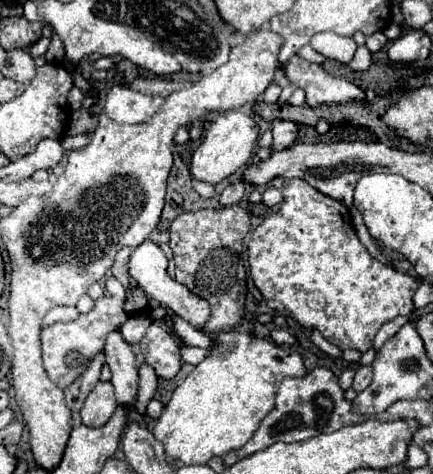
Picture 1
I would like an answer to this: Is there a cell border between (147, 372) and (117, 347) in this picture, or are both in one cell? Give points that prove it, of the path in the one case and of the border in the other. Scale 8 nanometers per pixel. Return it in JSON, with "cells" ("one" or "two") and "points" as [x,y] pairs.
{"cells":"two","points":[[133,406],[136,402],[138,392],[138,369]]}

